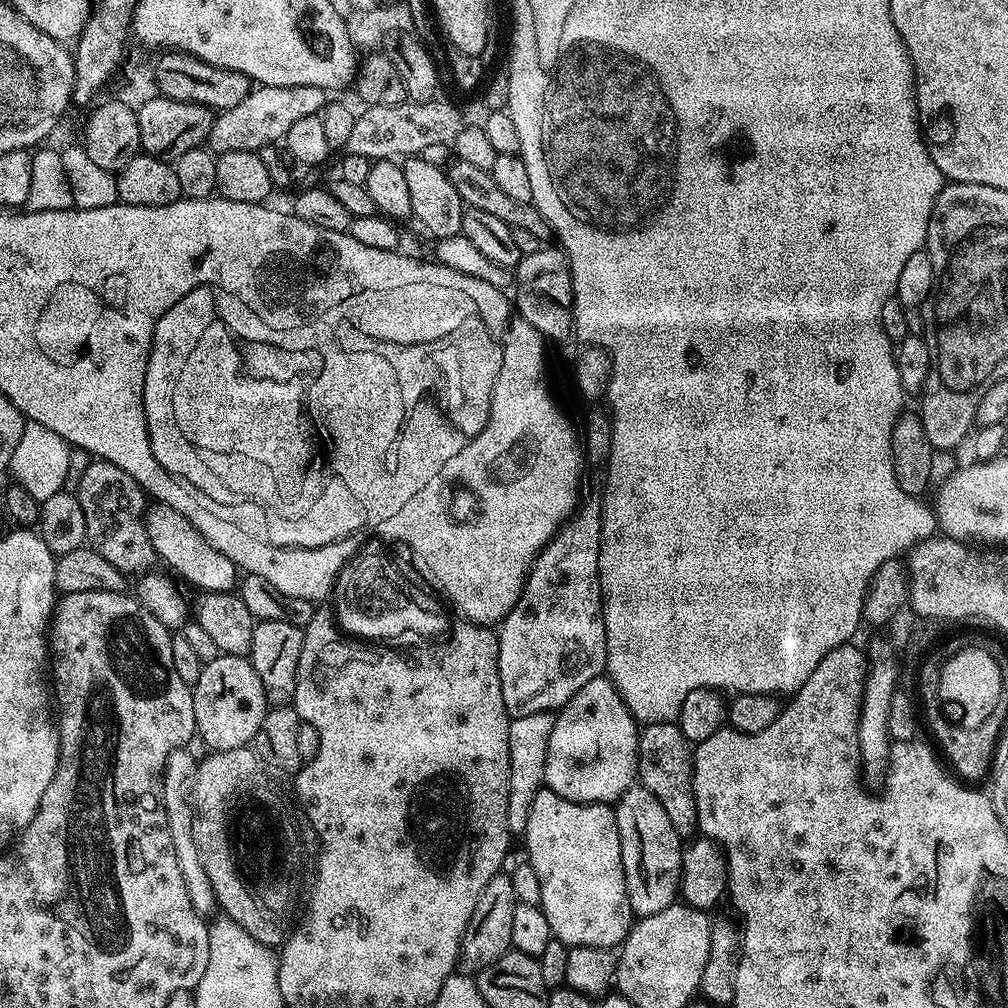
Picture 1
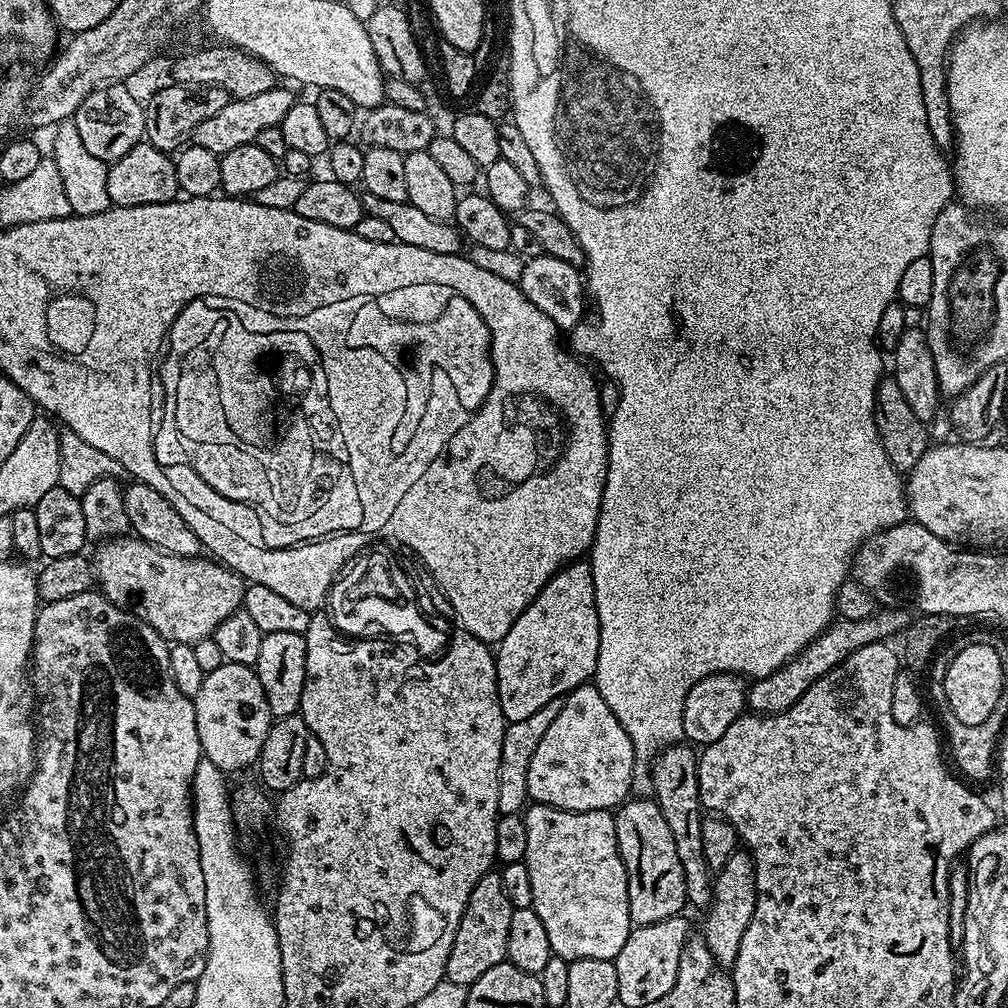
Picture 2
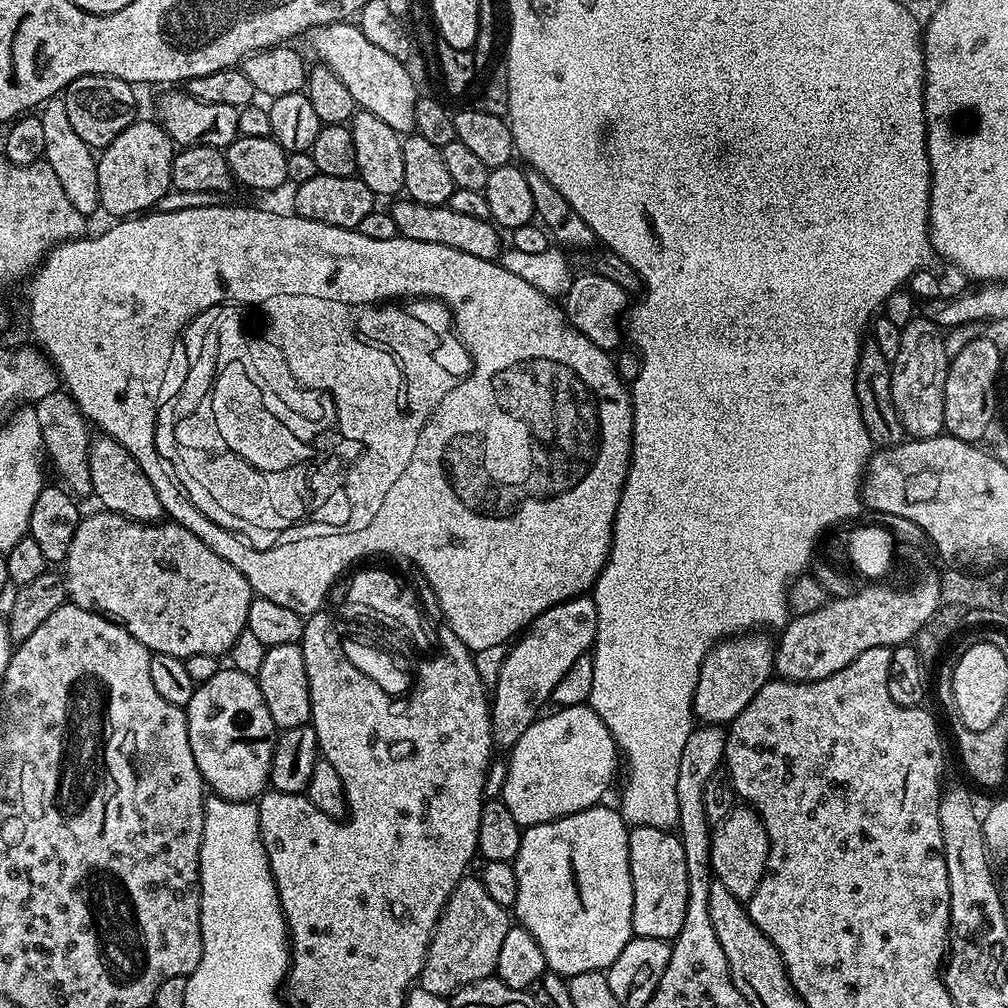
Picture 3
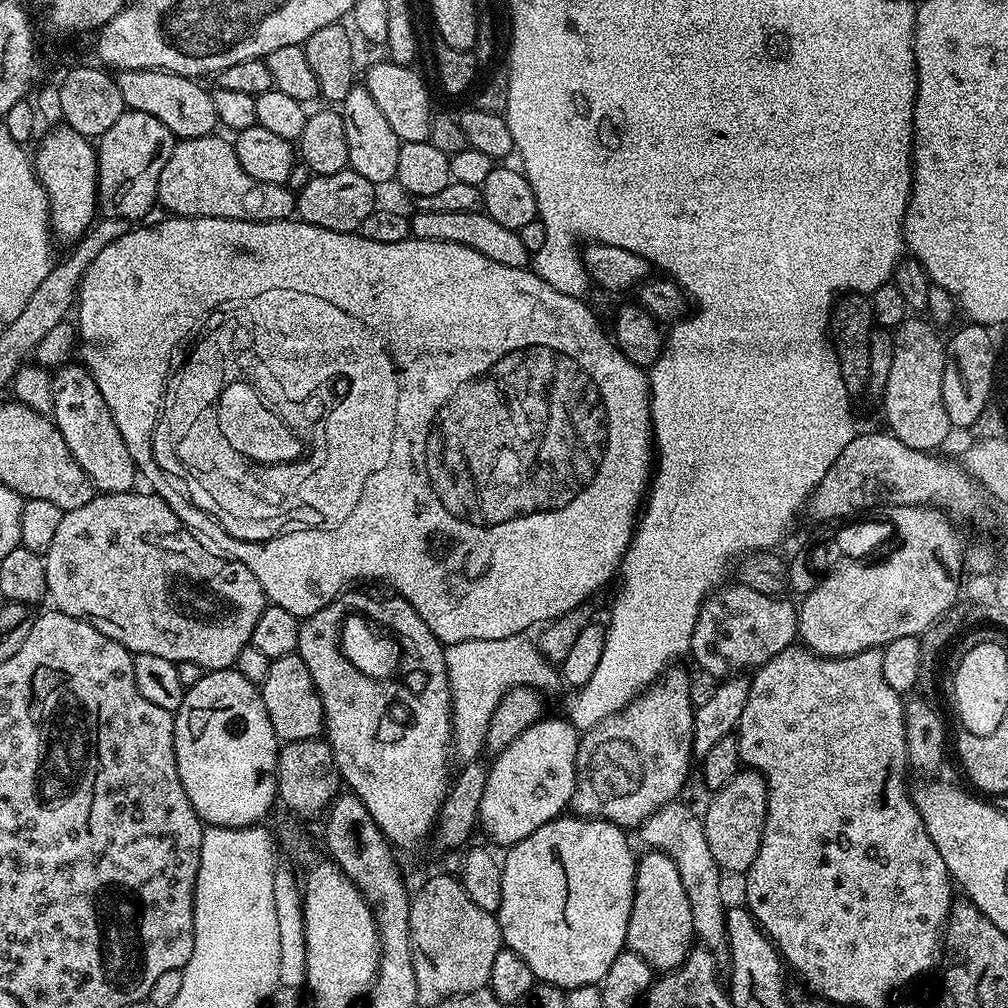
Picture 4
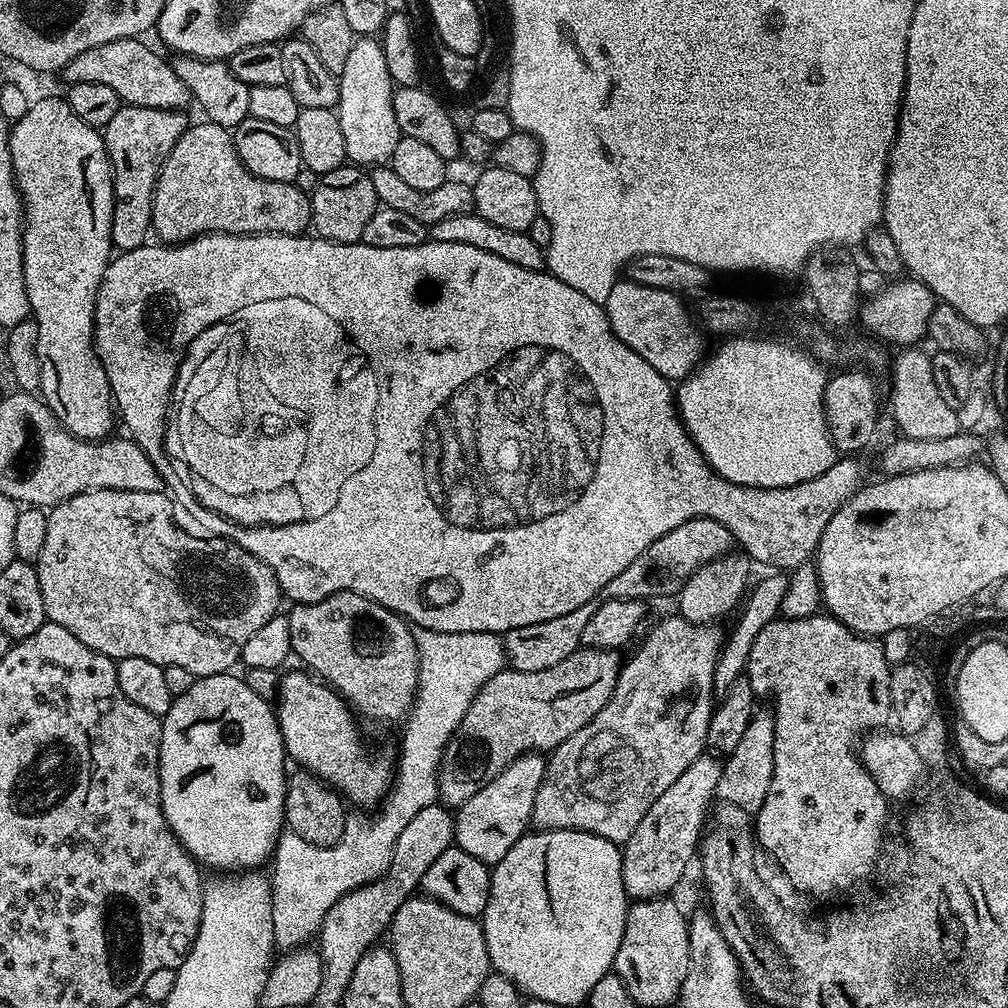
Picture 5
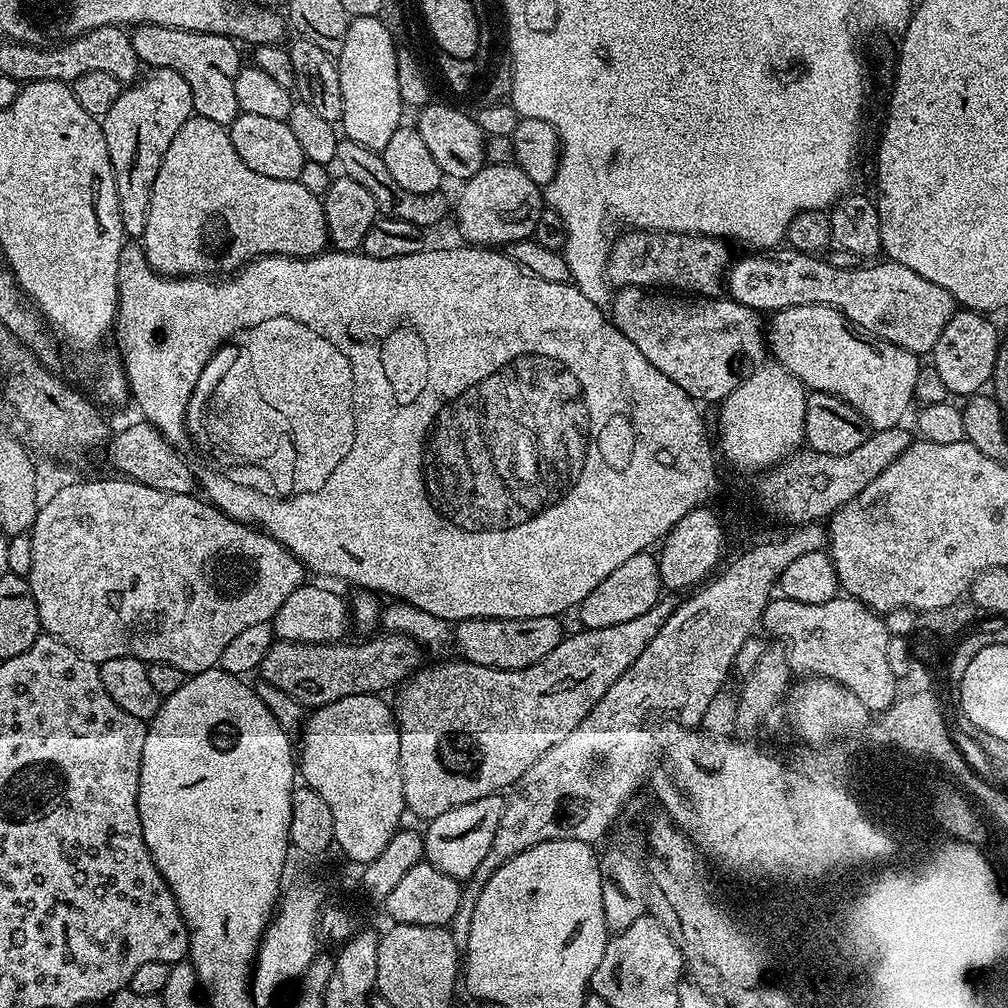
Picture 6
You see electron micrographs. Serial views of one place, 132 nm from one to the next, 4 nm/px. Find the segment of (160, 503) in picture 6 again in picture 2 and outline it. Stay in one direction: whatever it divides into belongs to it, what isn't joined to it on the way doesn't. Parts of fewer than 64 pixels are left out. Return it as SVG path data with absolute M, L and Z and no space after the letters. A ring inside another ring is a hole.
M128 534L103 541L97 548L100 549L94 555L94 580L99 591L119 608L131 609L136 617L154 626L158 635L169 642L194 645L199 640L209 639L230 614L241 611L246 581L211 558L176 556Z

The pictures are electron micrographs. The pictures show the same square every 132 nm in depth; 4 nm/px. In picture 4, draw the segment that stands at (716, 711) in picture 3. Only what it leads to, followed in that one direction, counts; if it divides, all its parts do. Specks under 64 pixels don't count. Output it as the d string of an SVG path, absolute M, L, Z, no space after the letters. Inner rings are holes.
M739 582L733 584L733 588L717 588L704 601L692 635L691 659L696 659L702 671L717 678L727 678L759 668L774 654L793 647L800 630L800 617L795 603L791 604L785 598L764 596Z

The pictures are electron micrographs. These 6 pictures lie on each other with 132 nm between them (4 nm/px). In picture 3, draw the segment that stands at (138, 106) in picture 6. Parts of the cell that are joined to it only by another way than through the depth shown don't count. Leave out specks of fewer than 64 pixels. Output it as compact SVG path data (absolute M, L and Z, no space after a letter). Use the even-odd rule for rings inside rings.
M138 118L114 142L110 142L99 153L97 164L100 208L112 218L131 218L155 209L156 203L172 188L172 158L174 145L166 130L155 119Z

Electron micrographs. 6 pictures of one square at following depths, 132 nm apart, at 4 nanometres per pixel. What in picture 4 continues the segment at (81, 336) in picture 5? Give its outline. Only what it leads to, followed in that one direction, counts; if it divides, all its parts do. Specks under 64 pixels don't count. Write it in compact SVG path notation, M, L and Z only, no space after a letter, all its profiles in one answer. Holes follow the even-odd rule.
M67 126L53 127L52 133L45 138L34 152L34 167L36 178L42 182L42 186L48 195L48 211L50 213L50 227L57 237L60 236L69 242L80 240L83 233L98 216L98 193L96 191L96 148L93 141L87 136L78 134L73 128ZM69 362L55 369L52 386L51 413L54 415L55 426L78 466L92 480L92 487L101 493L133 491L138 483L136 463L134 458L130 458L130 450L126 450L126 442L122 442L122 434L118 434L112 408L106 406L106 398L102 398L102 390L98 390L87 368L83 363Z

